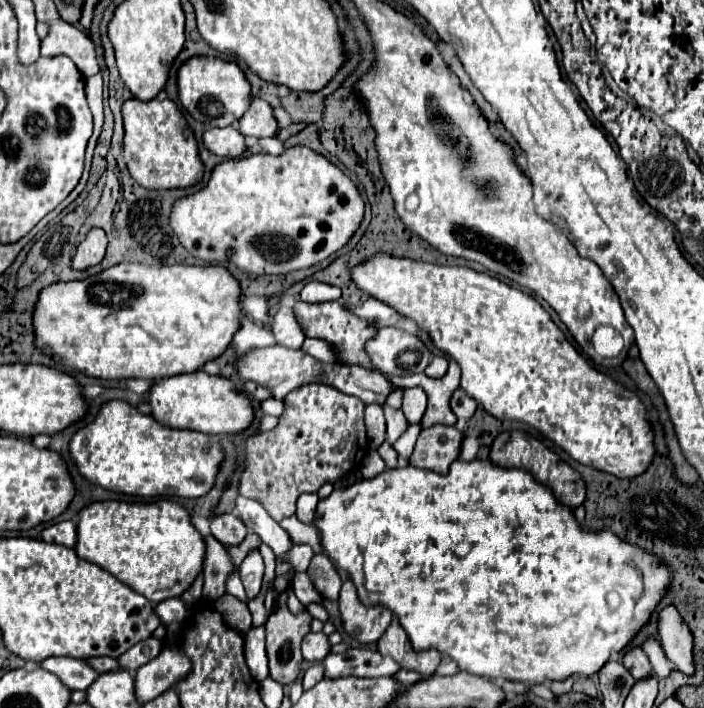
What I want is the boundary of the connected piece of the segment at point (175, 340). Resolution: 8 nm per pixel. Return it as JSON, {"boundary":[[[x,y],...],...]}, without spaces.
{"boundary":[[[119,263],[85,281],[55,283],[41,291],[35,305],[37,347],[67,369],[97,379],[165,379],[193,373],[207,361],[225,353],[241,327],[241,287],[237,279],[219,265],[151,267]]]}

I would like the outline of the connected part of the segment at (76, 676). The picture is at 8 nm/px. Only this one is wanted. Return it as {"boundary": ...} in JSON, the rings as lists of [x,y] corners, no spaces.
{"boundary":[[[51,657],[51,659],[45,659],[41,667],[57,675],[61,683],[65,683],[71,691],[75,689],[85,691],[99,675],[97,671],[93,671],[93,667],[89,667],[87,661],[79,661],[71,657]]]}

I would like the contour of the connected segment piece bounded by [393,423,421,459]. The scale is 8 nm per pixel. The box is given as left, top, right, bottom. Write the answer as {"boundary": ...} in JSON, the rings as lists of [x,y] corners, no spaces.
{"boundary":[[[413,423],[405,429],[405,433],[393,443],[393,449],[399,453],[399,457],[405,457],[409,459],[409,455],[413,453],[413,447],[415,447],[415,441],[417,441],[417,435],[421,431],[421,423]]]}

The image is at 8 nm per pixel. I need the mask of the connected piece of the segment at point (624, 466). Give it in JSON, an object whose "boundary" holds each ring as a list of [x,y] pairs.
{"boundary":[[[383,253],[357,265],[351,275],[361,291],[413,319],[419,329],[429,331],[435,347],[461,365],[459,387],[469,397],[477,399],[493,417],[521,421],[551,439],[581,465],[619,479],[639,477],[651,465],[655,457],[655,433],[649,413],[637,393],[597,371],[583,355],[579,355],[563,331],[551,321],[549,313],[529,293],[469,267],[441,267]]]}

